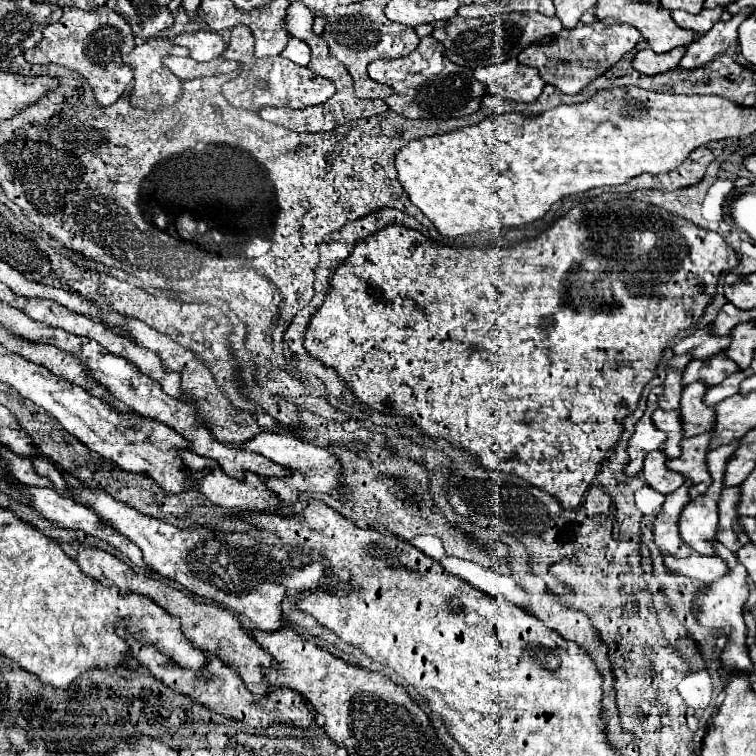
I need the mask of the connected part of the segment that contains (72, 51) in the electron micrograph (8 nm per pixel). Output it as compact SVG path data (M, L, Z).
M66 7L60 21L44 27L42 41L24 53L26 61L40 61L42 65L56 63L78 71L92 87L94 101L98 105L112 105L118 101L132 81L132 69L122 63L122 57L134 49L134 35L130 25L112 9L98 7L94 11L82 11L78 7Z

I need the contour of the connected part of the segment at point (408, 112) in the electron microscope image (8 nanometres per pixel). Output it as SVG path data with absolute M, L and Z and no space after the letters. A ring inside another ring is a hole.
M432 35L420 39L418 47L402 59L384 59L374 61L368 67L368 75L378 83L386 83L394 89L394 95L386 99L386 105L406 119L450 119L464 117L478 111L482 97L486 93L486 85L478 83L472 75L472 69L458 67L450 59L446 59L442 51L442 43L438 43Z

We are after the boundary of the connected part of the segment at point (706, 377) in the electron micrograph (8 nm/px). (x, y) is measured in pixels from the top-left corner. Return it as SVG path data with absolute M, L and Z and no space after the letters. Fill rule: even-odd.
M720 351L708 361L690 361L682 373L682 385L688 385L692 381L702 381L708 387L712 387L712 385L722 383L728 375L736 371L738 371L738 365Z

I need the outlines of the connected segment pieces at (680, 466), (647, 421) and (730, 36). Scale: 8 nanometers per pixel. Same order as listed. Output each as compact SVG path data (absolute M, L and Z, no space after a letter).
M706 431L702 435L694 435L690 439L682 439L682 455L678 459L668 461L668 469L680 473L686 481L692 483L690 497L696 499L708 485L710 485L710 473L706 469L706 453L710 443L712 431Z
M656 387L652 389L650 397L648 397L648 407L646 407L646 413L642 415L642 419L638 419L636 427L634 427L634 433L628 441L628 463L624 467L624 475L626 477L634 477L642 471L642 461L644 457L650 453L650 451L656 451L662 447L666 435L662 431L658 431L654 425L652 425L652 413L656 411L656 399L660 397L662 393L662 387Z
M742 11L734 15L728 23L720 21L716 23L706 35L698 37L692 45L686 47L686 55L682 57L680 67L684 69L694 69L694 67L704 67L710 63L716 55L726 51L728 47L738 43L738 25L750 15L750 11Z

